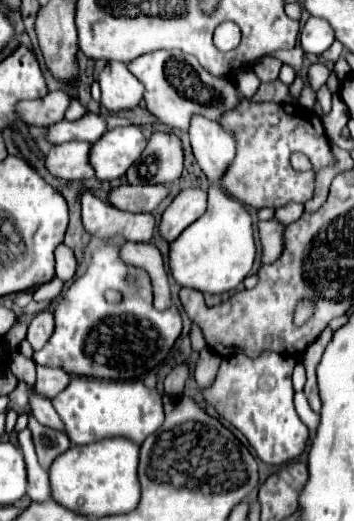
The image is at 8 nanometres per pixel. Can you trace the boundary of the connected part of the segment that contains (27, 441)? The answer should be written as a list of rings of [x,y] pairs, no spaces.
[[[27,428],[19,434],[19,448],[23,452],[25,468],[27,468],[27,482],[29,482],[27,496],[35,502],[49,500],[51,498],[51,494],[49,494],[49,476],[47,476],[47,470],[43,470],[41,464],[37,462],[33,440],[31,440],[31,434],[29,434]]]

